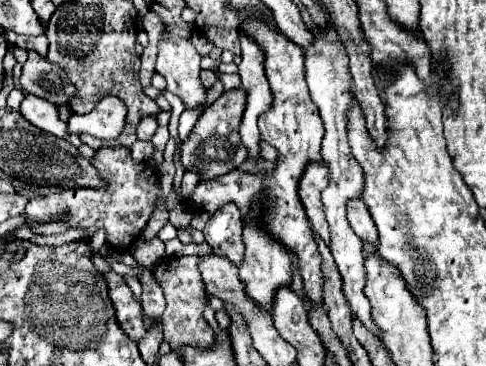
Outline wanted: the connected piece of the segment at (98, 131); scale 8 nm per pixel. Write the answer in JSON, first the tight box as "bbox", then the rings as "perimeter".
{"bbox":[68,96,126,140],"perimeter":[[[116,96],[102,98],[90,114],[72,114],[68,120],[68,136],[74,132],[86,132],[102,140],[114,140],[120,136],[126,122],[126,106]]]}

